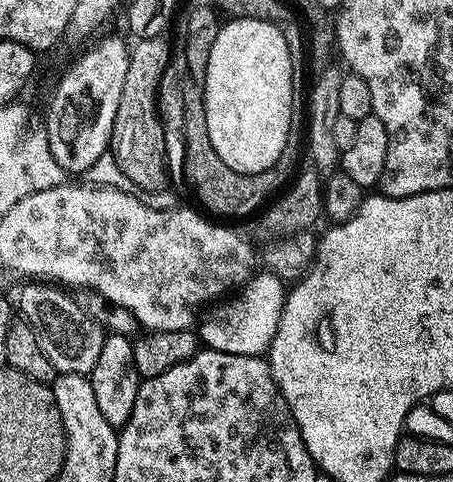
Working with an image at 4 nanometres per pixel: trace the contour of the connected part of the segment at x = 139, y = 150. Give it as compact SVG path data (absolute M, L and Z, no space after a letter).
M162 35L137 40L129 48L128 71L120 99L112 138L112 153L127 184L135 183L149 192L160 193L168 187L168 168L164 149L164 129L158 117L158 86L172 58L171 40Z

